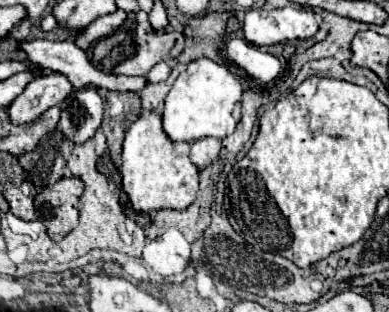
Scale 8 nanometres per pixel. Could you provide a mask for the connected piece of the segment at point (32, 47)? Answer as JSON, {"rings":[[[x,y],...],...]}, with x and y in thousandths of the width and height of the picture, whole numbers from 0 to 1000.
{"rings":[[[77,125],[77,131],[46,131],[46,157],[57,157],[72,176],[72,196],[103,215],[123,215],[144,234],[170,240],[185,272],[195,285],[216,279],[216,272],[247,272],[247,279],[267,279],[267,285],[298,285],[298,292],[365,292],[380,272],[375,247],[324,247],[324,240],[267,240],[262,228],[252,228],[231,189],[221,183],[221,170],[211,157],[195,151],[190,131],[123,131],[123,125]]]}

